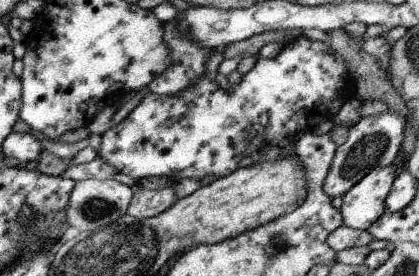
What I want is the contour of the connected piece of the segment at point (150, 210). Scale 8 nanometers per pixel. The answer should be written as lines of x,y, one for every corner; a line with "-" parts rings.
174,186
163,188
162,190
140,189
132,196
128,215
134,219
148,219
165,212
171,208
173,201

